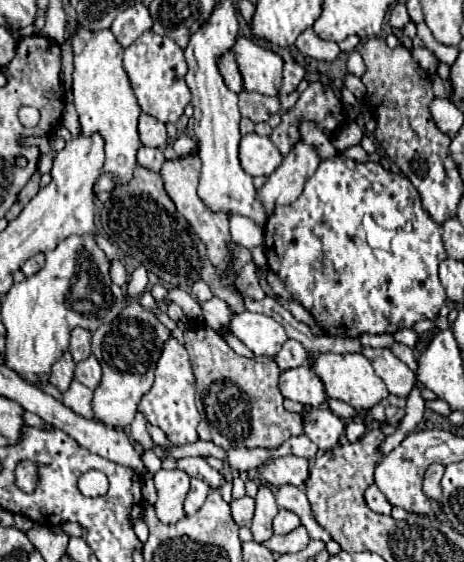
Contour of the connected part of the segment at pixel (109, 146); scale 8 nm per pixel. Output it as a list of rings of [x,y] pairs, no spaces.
[[[83,26],[71,28],[71,48],[73,48],[73,96],[75,108],[81,122],[81,134],[89,136],[93,132],[105,138],[105,166],[103,172],[115,172],[119,182],[129,182],[133,168],[137,166],[135,154],[141,146],[137,134],[137,120],[141,116],[141,106],[131,90],[129,76],[123,68],[123,46],[115,40],[111,28],[107,30],[87,30]]]

